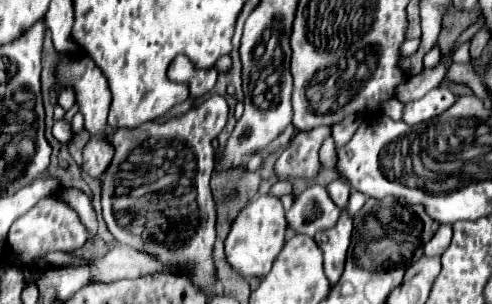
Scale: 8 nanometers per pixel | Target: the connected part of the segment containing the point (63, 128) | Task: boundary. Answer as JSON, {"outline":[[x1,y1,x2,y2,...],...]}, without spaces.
{"outline":[[59,120,59,122,55,122,55,126,53,126,53,136,55,136,59,142,67,144,67,142,73,138,73,132,71,132,71,126,69,126,69,122,65,122,65,120]]}

